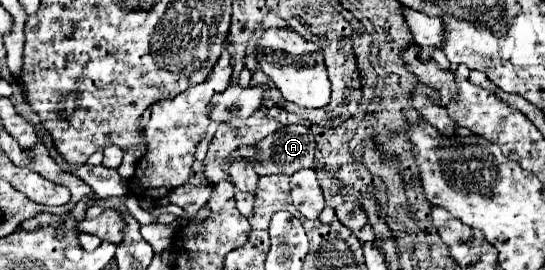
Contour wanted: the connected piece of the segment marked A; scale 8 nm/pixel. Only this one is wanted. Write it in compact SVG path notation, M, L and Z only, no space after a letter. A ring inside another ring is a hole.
M302 124L282 126L268 138L264 138L256 146L242 146L242 152L238 152L242 158L254 158L256 160L256 172L260 176L264 174L288 174L292 176L300 168L314 168L314 154L316 154L316 142L310 128Z

